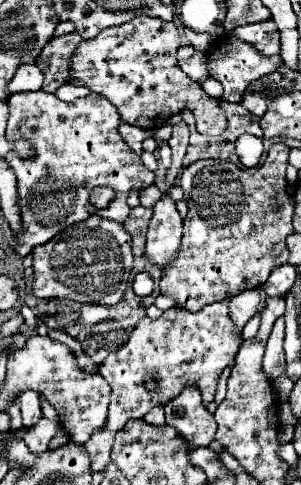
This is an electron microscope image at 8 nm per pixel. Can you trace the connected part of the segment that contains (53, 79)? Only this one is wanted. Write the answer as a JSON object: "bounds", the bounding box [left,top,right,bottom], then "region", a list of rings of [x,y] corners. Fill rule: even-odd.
{"bounds":[37,33,81,93],"region":[[[77,33],[61,35],[51,39],[45,49],[41,51],[41,57],[37,59],[37,67],[45,75],[43,91],[55,93],[63,83],[69,79],[69,57],[73,55],[73,49],[81,43],[81,37]]]}

